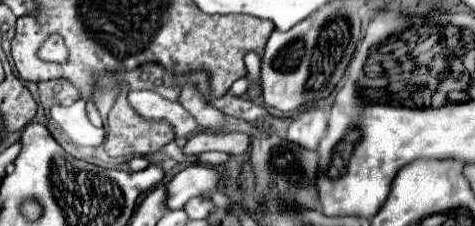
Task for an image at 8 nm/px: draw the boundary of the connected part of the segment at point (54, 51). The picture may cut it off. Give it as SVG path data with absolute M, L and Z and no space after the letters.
M52 36L48 42L44 42L42 46L42 58L44 60L52 60L52 62L66 62L66 46L60 38Z

